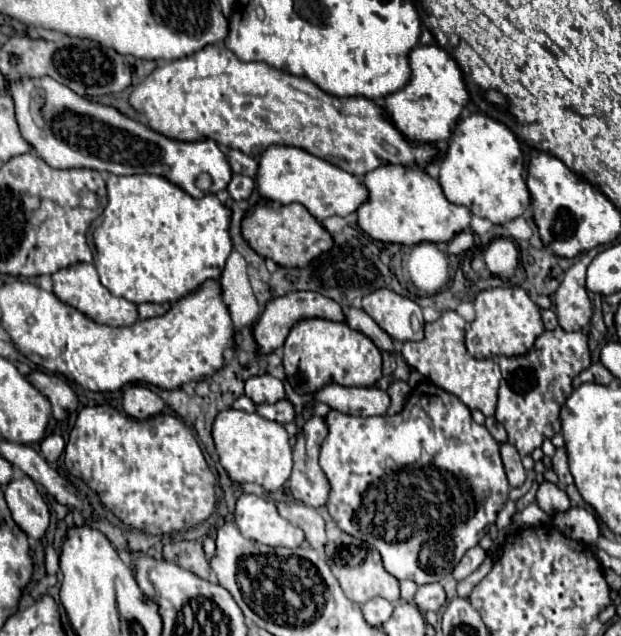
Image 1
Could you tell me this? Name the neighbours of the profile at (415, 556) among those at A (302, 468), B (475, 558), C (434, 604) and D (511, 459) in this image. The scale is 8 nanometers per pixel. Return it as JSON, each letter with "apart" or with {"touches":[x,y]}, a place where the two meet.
{"A":{"touches":[321,467]},"B":{"touches":[461,559]},"C":{"touches":[431,582]},"D":{"touches":[503,467]}}

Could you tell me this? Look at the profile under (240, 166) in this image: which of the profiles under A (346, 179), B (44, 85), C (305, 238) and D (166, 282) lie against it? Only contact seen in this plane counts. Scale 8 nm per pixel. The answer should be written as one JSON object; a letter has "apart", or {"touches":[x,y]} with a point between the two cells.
{"A":{"touches":[257,168]},"B":{"touches":[228,162]},"C":"apart","D":"apart"}

